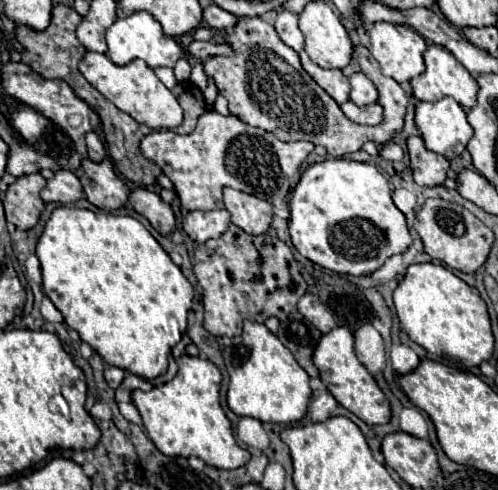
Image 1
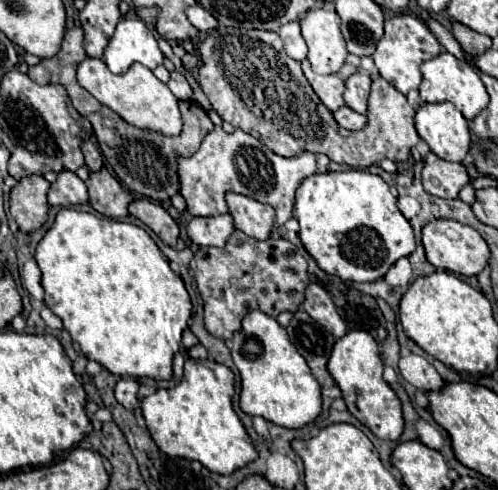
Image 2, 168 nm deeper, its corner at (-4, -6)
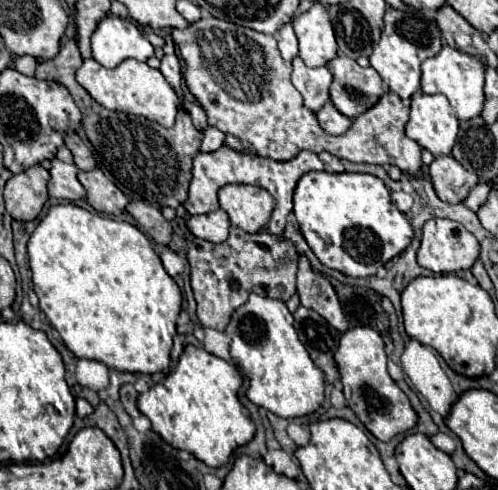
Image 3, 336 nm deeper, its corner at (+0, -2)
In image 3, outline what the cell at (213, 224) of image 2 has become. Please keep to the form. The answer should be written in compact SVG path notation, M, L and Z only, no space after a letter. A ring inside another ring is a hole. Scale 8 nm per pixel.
M217 209L213 213L191 217L187 221L187 227L199 239L205 239L205 241L211 241L211 243L221 243L221 241L227 239L231 223L229 223L229 217L225 215L225 211Z

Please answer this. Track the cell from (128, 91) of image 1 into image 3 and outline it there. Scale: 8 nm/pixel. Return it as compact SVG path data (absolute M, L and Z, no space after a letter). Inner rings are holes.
M85 59L77 69L77 83L87 89L87 93L107 109L123 111L131 115L139 115L151 121L157 121L163 127L175 125L175 115L181 109L181 99L173 91L173 87L165 81L159 69L149 67L137 59L125 59L121 65L107 69L99 65L95 59Z

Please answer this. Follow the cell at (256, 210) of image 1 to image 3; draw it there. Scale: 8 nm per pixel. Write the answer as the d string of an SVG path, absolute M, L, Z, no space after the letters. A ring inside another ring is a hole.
M225 185L219 191L219 205L233 225L247 233L257 233L269 221L275 199L255 185Z

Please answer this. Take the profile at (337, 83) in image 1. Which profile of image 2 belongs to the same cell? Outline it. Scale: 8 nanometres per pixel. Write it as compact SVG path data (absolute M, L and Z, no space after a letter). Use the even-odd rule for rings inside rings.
M303 61L303 73L307 77L307 81L311 83L313 91L319 95L319 99L327 105L329 111L337 111L341 105L345 105L343 101L343 91L345 91L345 81L339 79L337 75L317 75L311 71L309 61Z

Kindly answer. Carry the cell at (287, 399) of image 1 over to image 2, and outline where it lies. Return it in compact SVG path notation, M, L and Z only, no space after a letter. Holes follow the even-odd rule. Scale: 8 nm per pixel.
M251 311L243 319L241 331L233 335L231 357L241 375L239 409L243 413L247 413L251 417L263 417L263 419L267 419L275 425L287 427L287 429L301 429L321 413L321 387L319 387L317 379L311 375L305 359L297 353L297 349L289 341L285 329L273 317L267 317L261 311Z

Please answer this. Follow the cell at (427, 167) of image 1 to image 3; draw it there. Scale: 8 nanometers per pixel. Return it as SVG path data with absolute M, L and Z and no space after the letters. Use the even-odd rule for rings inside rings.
M451 155L435 157L429 173L439 199L445 199L447 203L463 203L469 191L479 183L479 177L463 169Z

